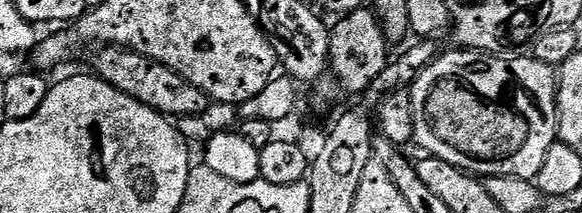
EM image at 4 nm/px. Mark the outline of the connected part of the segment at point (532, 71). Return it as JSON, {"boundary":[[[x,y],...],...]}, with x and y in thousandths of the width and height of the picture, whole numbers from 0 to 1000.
{"boundary":[[[784,239],[785,249],[765,249],[758,272],[722,329],[722,394],[737,413],[737,441],[730,455],[730,587],[737,601],[737,648],[730,681],[739,723],[782,784],[797,793],[799,808],[814,817],[828,840],[835,831],[907,831],[921,840],[930,812],[933,765],[947,709],[950,681],[960,662],[960,554],[957,540],[957,418],[960,404],[960,343],[955,319],[931,286],[924,286],[909,258],[856,258],[852,249],[830,249],[825,239]]]}

